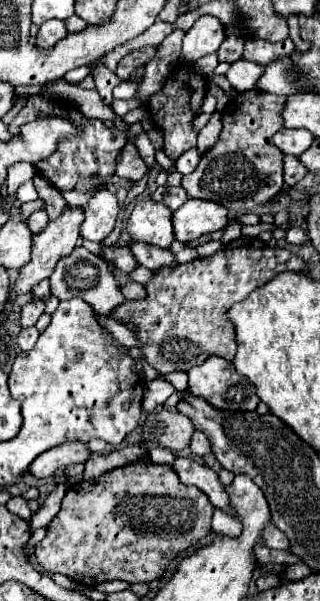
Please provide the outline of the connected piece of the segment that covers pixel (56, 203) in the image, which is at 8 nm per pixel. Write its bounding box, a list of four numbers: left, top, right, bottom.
[33,174,69,220]

